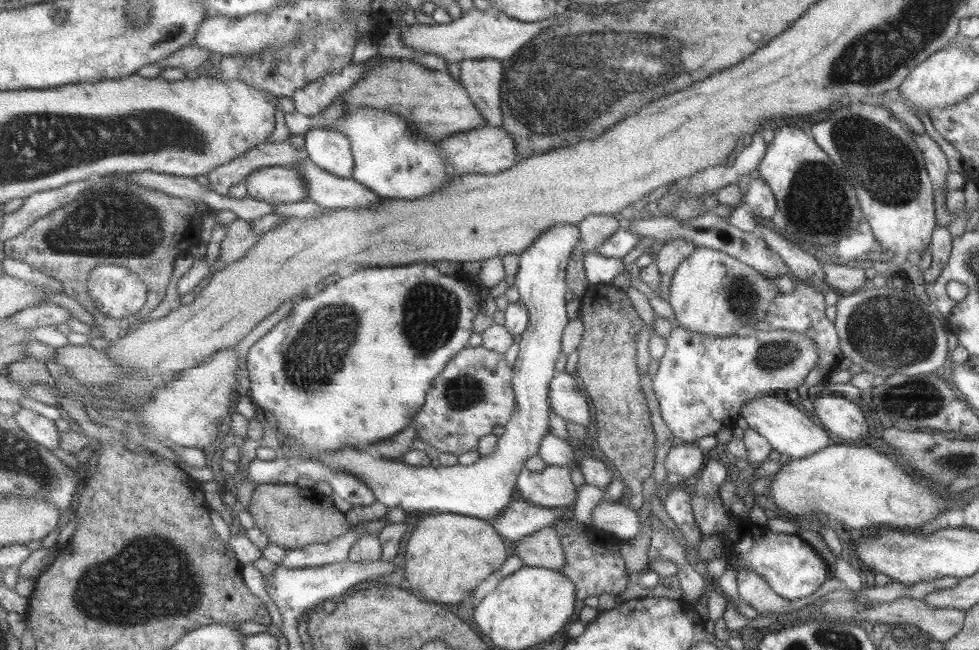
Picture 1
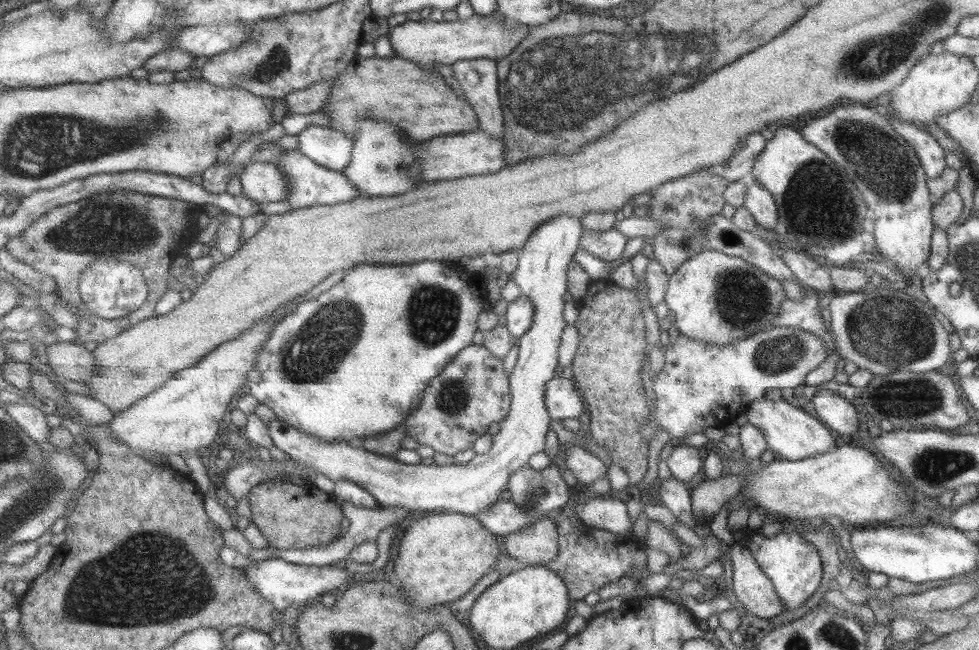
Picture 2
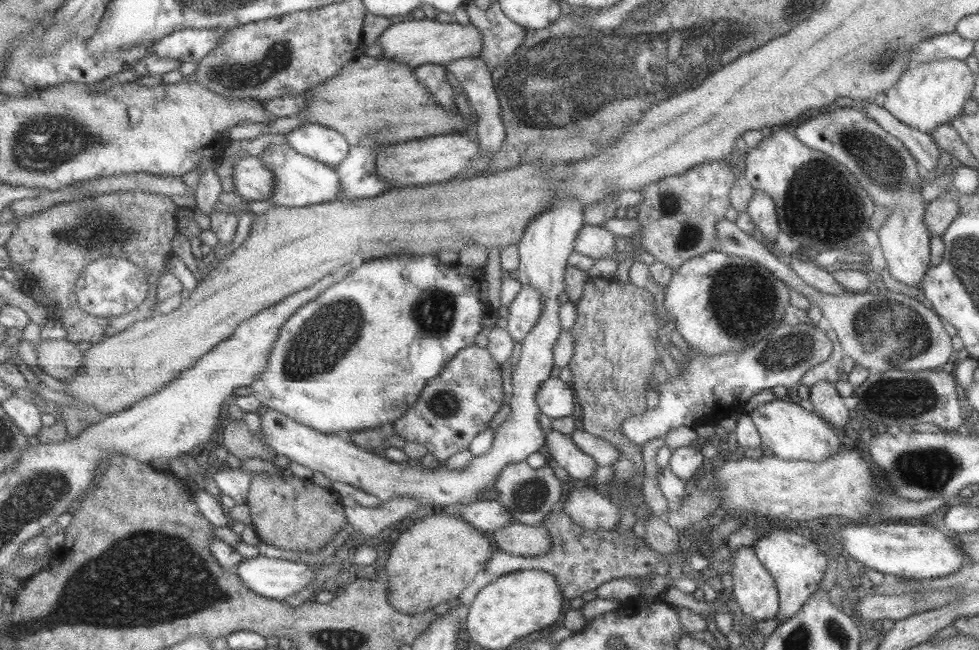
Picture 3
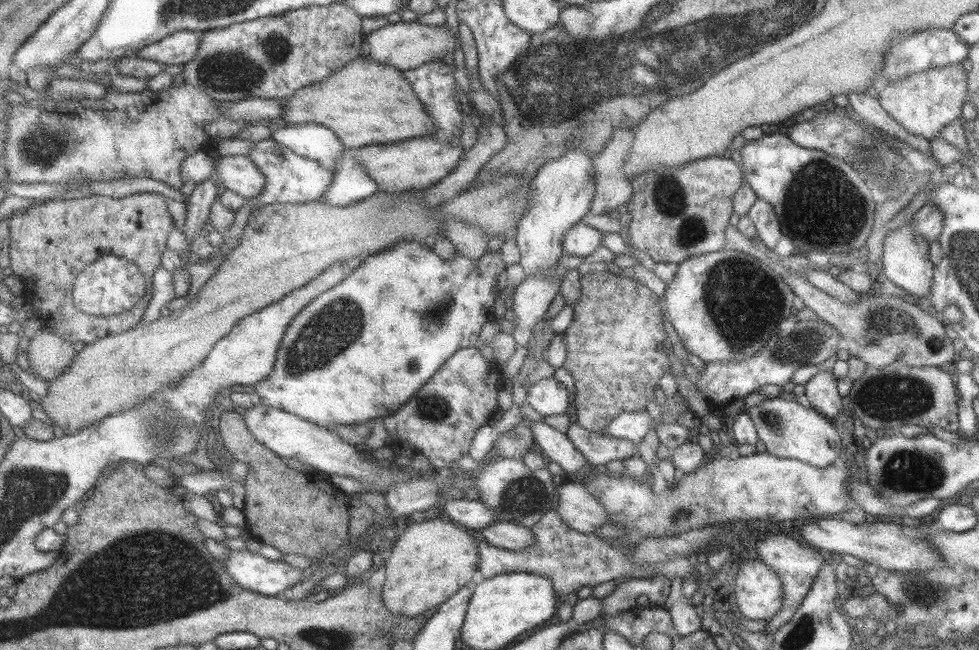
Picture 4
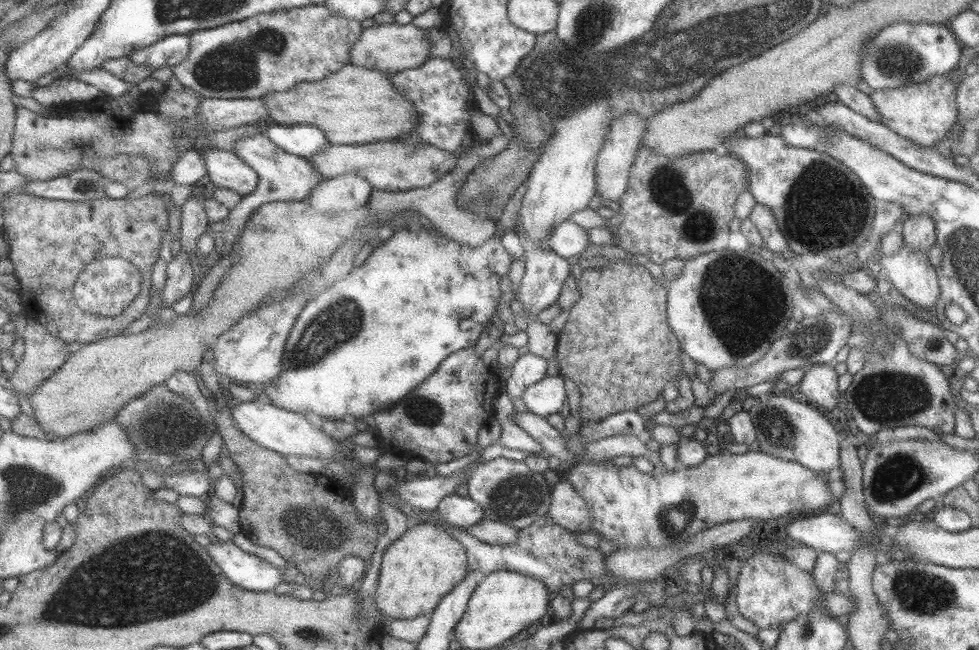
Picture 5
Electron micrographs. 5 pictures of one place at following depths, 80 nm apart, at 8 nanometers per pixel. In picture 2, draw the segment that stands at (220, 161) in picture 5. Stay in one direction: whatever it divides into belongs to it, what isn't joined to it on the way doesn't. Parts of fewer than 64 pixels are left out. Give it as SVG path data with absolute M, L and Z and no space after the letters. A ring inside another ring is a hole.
M251 161L240 174L244 195L259 203L289 200L289 179L272 162Z

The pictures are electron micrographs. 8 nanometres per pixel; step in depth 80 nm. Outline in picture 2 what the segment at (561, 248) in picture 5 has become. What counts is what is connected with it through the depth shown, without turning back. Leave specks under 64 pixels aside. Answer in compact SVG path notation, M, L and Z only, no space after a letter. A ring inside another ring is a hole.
M613 227L604 231L582 232L579 238L579 250L589 252L601 261L613 261L621 258L627 237Z

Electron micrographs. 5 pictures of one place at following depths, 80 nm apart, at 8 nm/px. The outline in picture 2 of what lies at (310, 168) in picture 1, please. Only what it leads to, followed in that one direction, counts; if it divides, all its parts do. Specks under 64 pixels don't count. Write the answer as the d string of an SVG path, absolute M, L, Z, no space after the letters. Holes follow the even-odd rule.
M299 149L284 150L276 160L278 167L283 170L289 179L289 204L295 209L316 206L335 206L335 204L345 204L355 198L363 198L361 191L349 181L349 178L342 172L337 172L315 162Z

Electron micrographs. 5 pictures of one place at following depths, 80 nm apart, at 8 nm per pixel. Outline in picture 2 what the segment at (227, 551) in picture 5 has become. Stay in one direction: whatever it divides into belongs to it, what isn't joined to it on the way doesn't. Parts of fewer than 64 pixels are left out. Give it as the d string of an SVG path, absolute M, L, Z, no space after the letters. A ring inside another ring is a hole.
M276 557L272 559L258 560L254 565L245 567L246 577L252 582L254 588L262 594L267 600L271 601L279 610L284 611L291 604L299 605L303 609L309 606L307 602L330 593L336 595L345 590L352 583L353 575L345 569L342 563L337 567L325 566L309 566L304 564L293 564Z

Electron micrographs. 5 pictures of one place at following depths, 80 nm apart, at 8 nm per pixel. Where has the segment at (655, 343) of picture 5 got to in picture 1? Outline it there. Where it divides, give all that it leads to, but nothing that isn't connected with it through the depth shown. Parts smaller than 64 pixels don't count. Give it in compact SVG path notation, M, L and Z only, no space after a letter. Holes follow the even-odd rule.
M606 283L588 285L580 297L577 318L583 325L583 334L576 346L578 359L574 372L581 378L581 389L595 414L597 446L605 455L605 461L611 462L619 472L625 488L631 493L629 506L637 510L643 502L641 482L652 472L656 451L637 370L636 340L643 322L625 291Z

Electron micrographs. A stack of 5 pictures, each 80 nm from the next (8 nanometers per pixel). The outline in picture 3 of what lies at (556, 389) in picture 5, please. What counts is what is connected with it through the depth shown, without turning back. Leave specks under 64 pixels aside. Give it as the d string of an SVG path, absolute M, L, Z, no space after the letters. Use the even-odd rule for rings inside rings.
M549 378L535 393L535 401L541 414L549 418L561 418L573 412L574 390L571 384L558 378Z

